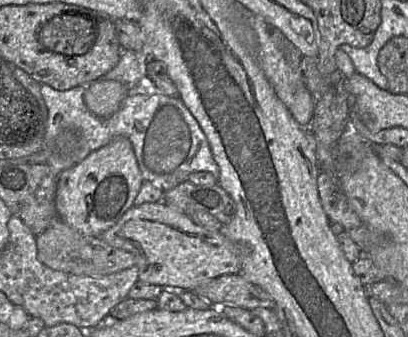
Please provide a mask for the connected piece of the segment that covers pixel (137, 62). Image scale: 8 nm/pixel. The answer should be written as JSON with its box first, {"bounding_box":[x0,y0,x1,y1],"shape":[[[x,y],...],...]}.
{"bounding_box":[102,50,146,87],"shape":[[[123,50],[118,64],[102,79],[116,80],[129,87],[136,87],[141,79],[146,76],[146,53],[137,53],[133,50]]]}

